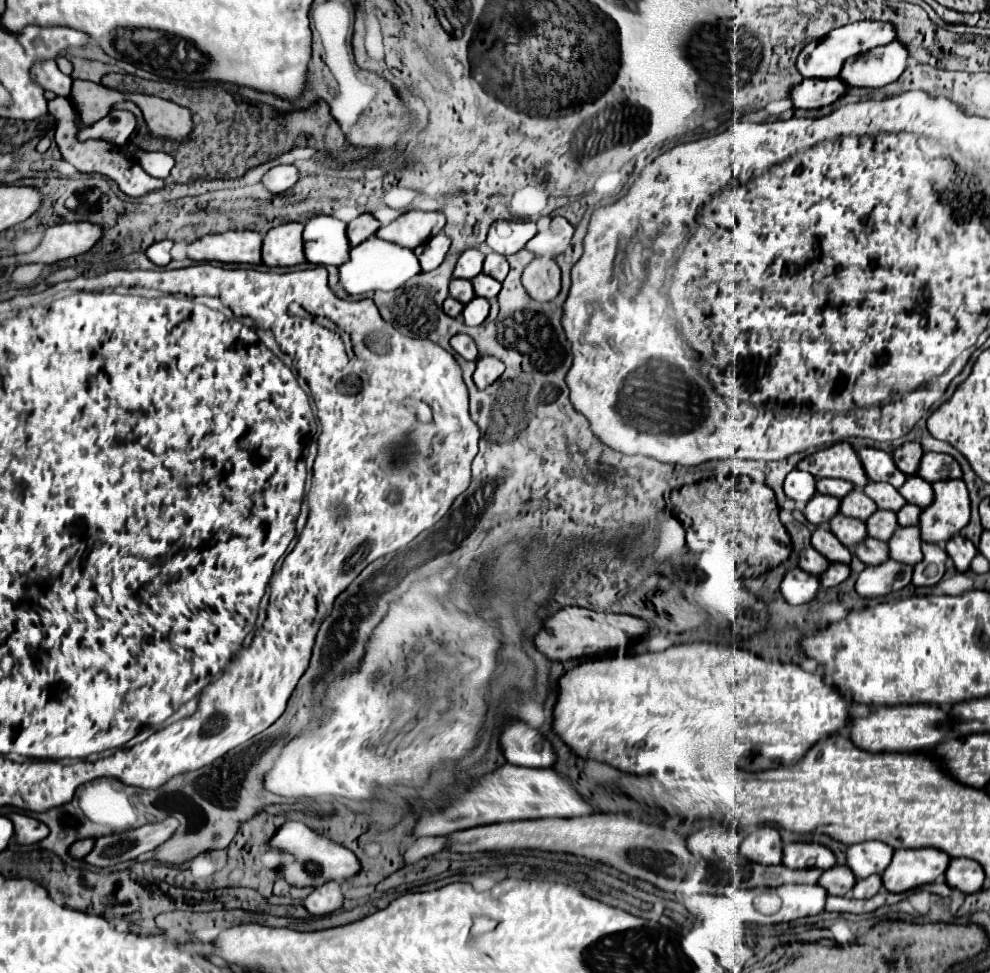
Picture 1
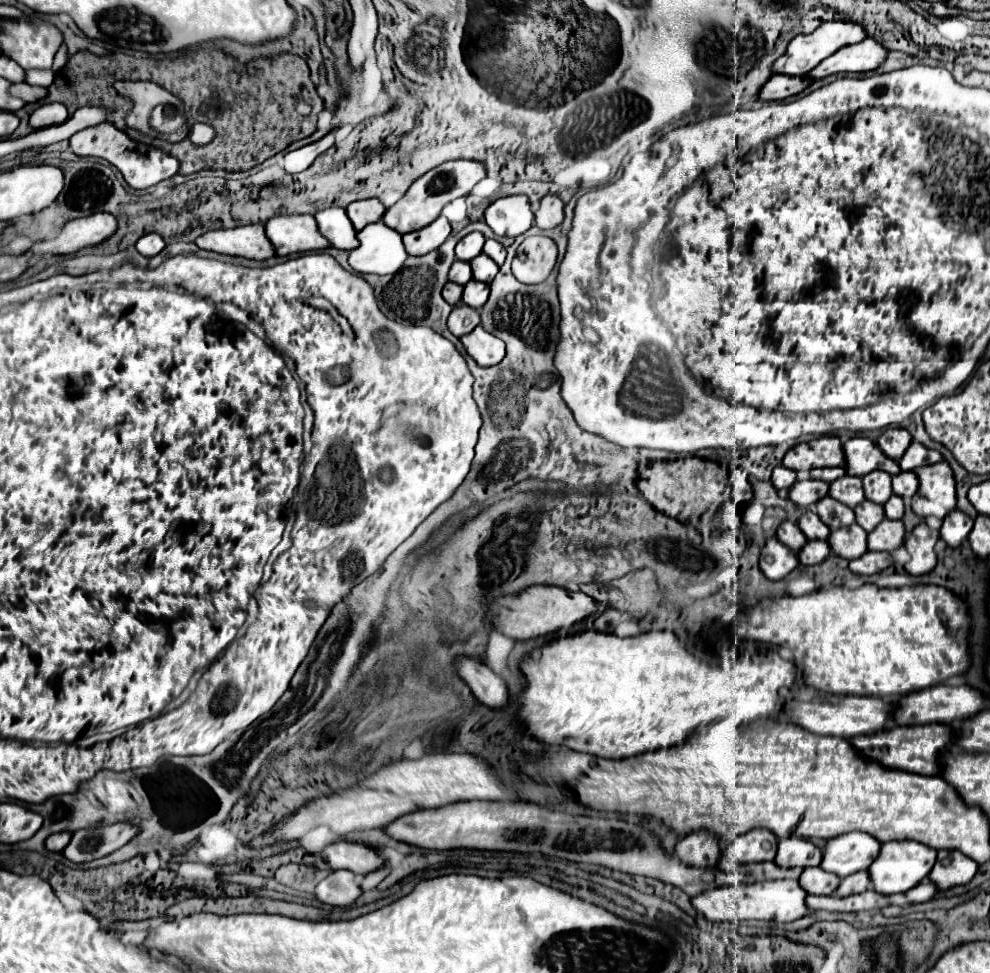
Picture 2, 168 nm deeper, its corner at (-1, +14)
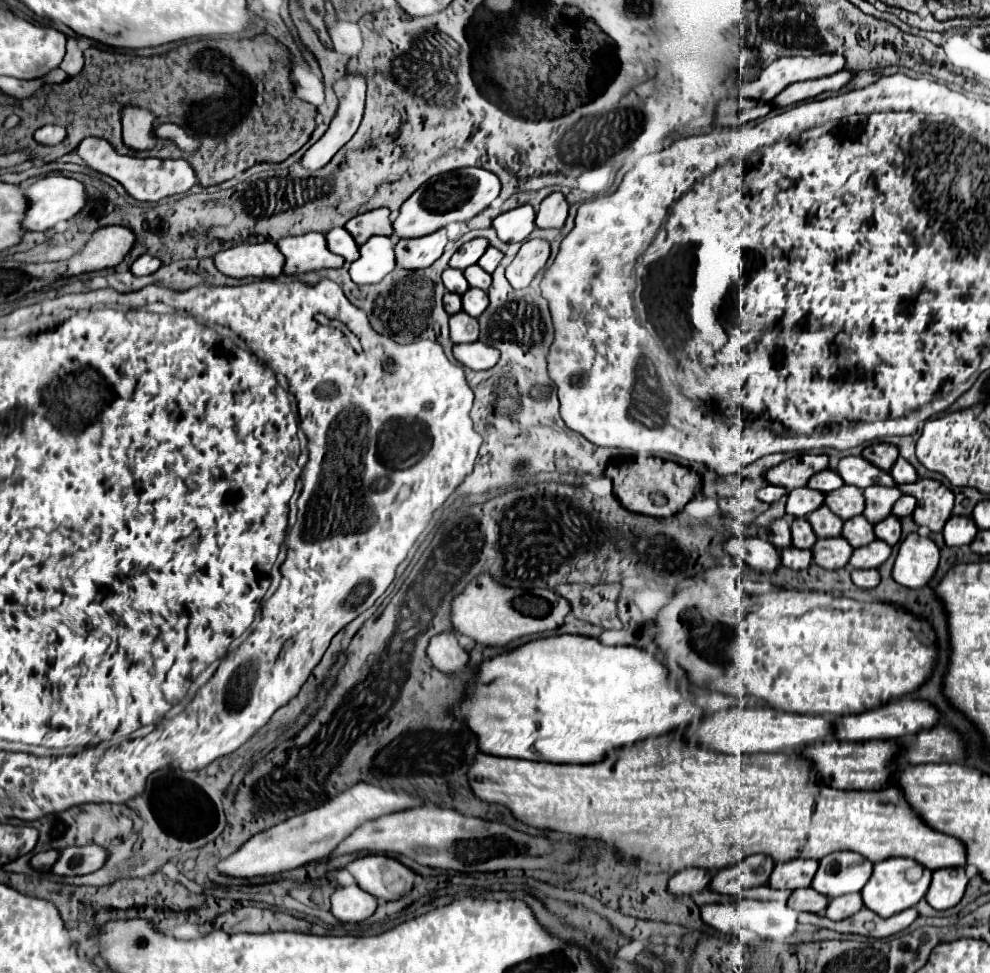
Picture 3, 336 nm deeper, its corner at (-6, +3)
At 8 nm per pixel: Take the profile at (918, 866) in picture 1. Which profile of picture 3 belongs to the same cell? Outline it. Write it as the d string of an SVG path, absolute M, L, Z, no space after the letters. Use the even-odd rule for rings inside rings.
M894 857L894 859L874 863L872 877L868 879L868 883L862 889L864 907L870 909L870 911L876 911L882 917L896 915L896 913L900 913L904 909L914 907L926 895L926 891L930 887L930 879L932 879L932 871L926 871L918 863L914 863L912 859Z

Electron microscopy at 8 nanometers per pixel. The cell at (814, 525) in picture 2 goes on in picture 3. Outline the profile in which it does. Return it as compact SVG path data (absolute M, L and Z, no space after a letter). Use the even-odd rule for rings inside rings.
M804 517L794 519L794 523L790 525L790 533L792 533L792 545L796 545L798 549L808 549L816 541L814 531L812 531L810 523Z

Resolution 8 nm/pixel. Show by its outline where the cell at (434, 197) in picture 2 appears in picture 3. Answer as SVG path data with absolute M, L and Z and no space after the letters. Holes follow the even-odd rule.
M464 167L432 177L420 189L416 189L400 207L400 215L394 221L394 235L402 237L424 237L454 221L470 221L484 211L500 195L500 181L494 173L480 167Z

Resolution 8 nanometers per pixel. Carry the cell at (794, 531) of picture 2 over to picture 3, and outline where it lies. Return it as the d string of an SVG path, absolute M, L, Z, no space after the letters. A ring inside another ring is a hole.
M776 519L768 527L768 541L774 543L774 547L790 547L790 527L784 519Z

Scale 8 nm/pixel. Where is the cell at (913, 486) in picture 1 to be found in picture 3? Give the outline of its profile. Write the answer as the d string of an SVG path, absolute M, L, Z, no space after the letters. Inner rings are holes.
M902 495L898 501L896 501L896 505L892 507L892 515L894 517L908 517L908 515L912 515L912 511L914 511L914 507L916 507L916 499L914 497L910 497L910 495Z

